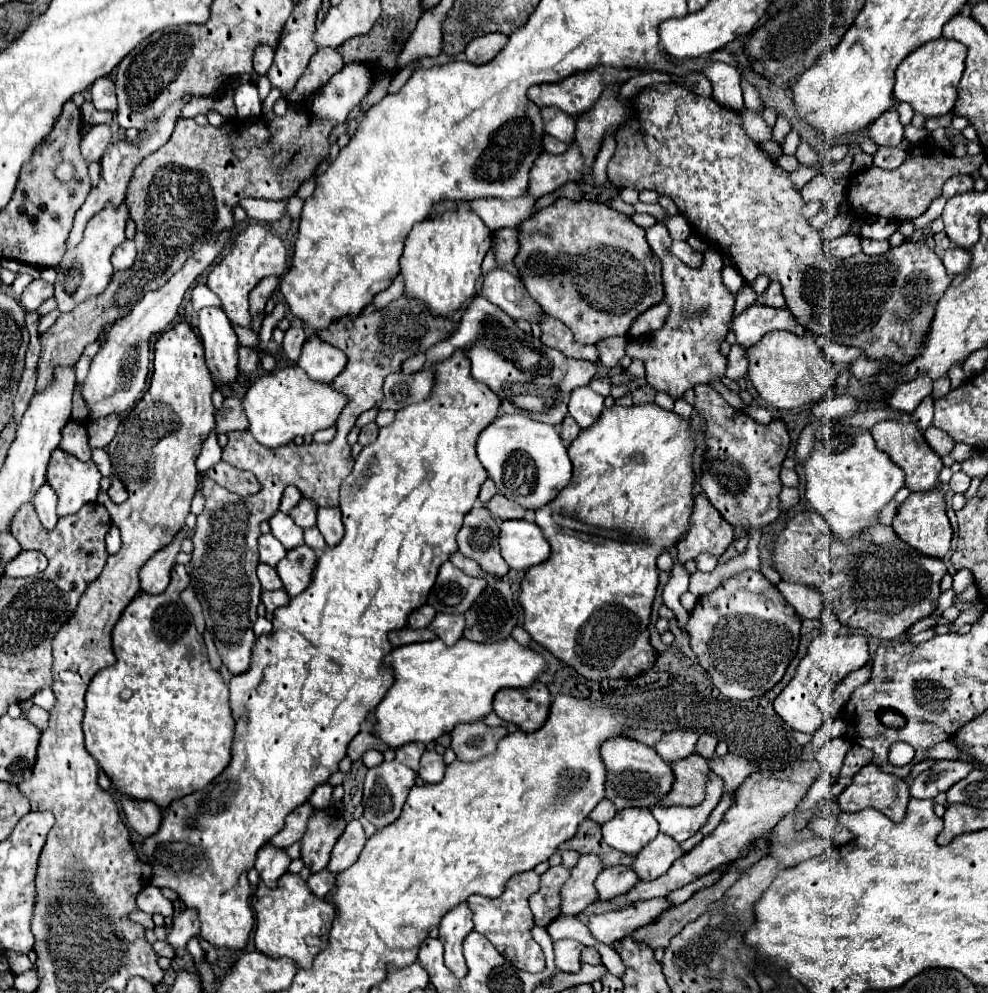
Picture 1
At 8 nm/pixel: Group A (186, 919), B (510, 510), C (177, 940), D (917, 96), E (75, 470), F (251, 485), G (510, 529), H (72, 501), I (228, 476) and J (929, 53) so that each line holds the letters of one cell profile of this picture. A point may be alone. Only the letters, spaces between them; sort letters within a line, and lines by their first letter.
A C
B
D J
E H
F I
G

